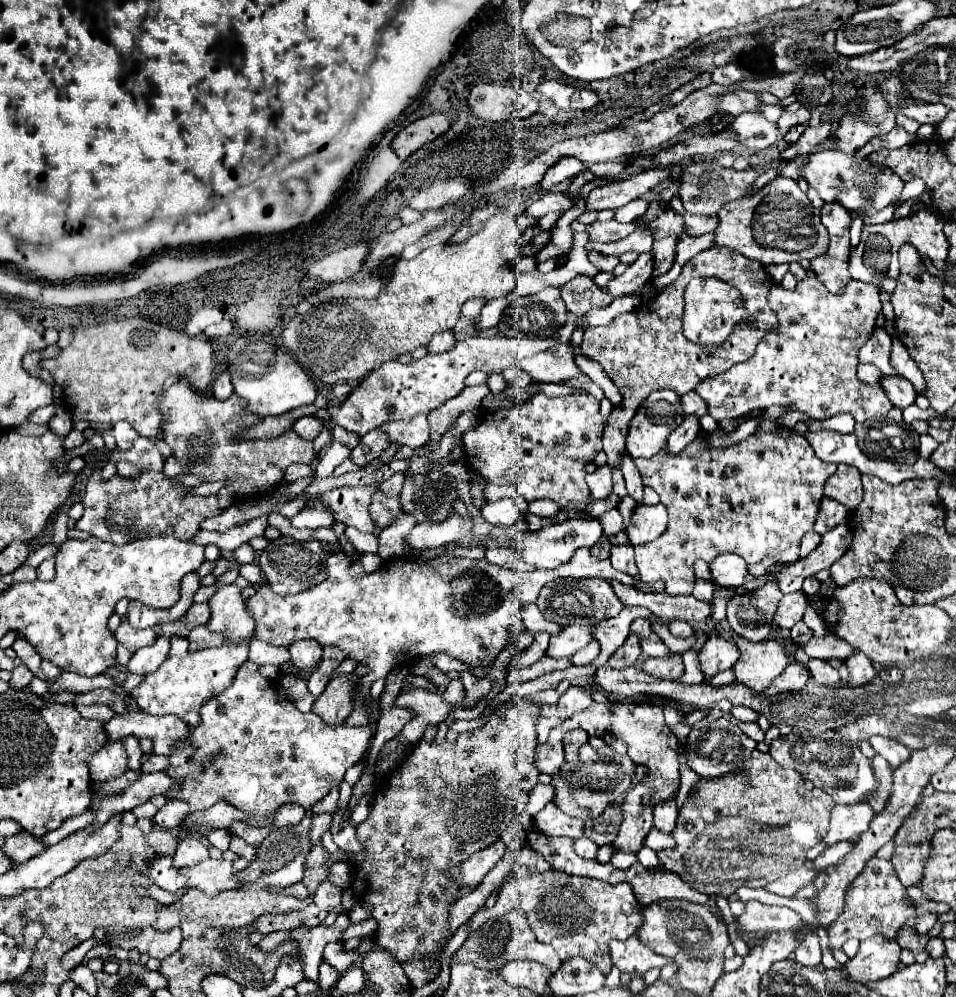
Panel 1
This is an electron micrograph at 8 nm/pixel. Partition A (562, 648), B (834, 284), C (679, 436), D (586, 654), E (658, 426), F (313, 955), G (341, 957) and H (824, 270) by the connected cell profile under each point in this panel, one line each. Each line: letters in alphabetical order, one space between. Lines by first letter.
A
B H
C
D
E
F
G

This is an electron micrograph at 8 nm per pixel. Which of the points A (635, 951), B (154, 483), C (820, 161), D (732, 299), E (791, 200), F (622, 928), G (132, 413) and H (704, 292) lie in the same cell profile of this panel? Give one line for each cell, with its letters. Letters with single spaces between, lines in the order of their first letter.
A
B
C
D H
E
F
G

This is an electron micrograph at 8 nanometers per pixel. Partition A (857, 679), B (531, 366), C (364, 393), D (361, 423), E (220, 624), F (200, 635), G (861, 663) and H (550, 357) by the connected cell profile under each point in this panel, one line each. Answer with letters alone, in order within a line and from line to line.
A G
B H
C D
E
F

